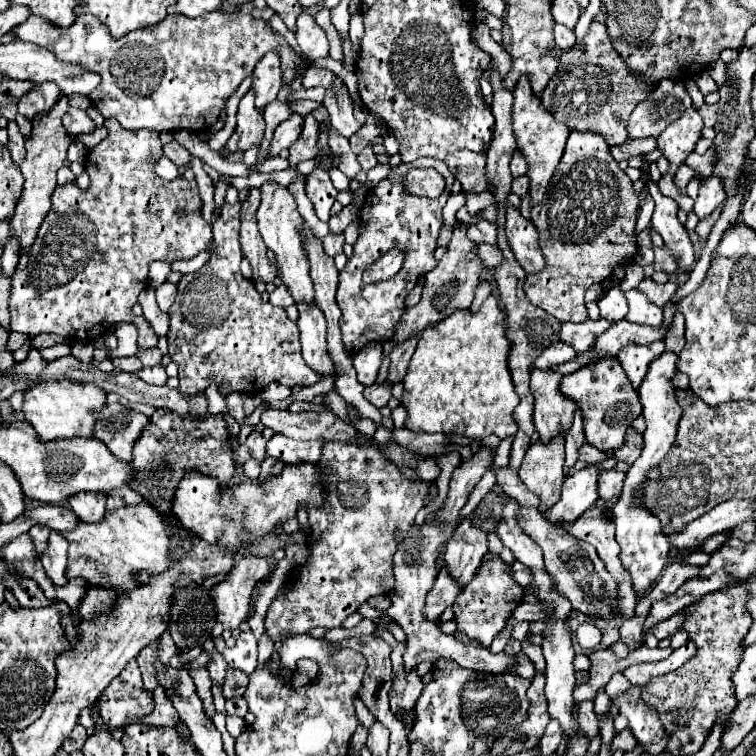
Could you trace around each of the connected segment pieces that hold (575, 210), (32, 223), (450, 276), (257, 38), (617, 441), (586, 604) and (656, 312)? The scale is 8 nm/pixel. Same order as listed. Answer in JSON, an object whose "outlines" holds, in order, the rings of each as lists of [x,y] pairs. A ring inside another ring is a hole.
{"outlines":[[[[571,132],[565,154],[551,178],[551,186],[547,186],[547,198],[531,210],[533,224],[539,232],[539,246],[545,254],[547,266],[535,278],[531,274],[527,276],[525,294],[529,302],[553,314],[559,322],[587,322],[589,314],[583,298],[585,292],[593,284],[605,282],[613,274],[613,268],[617,264],[623,264],[639,254],[635,232],[637,210],[639,200],[631,186],[631,180],[611,156],[607,142],[603,142],[603,136],[591,132]]],[[[63,96],[55,104],[55,110],[51,110],[51,114],[47,114],[47,118],[39,118],[39,122],[33,122],[31,138],[25,140],[27,154],[25,154],[23,164],[19,166],[21,174],[25,176],[25,186],[23,186],[23,194],[19,198],[17,210],[11,218],[11,230],[9,230],[9,236],[15,236],[19,240],[21,250],[33,246],[37,230],[39,230],[43,218],[47,216],[47,212],[51,210],[51,194],[57,186],[57,170],[63,166],[63,162],[67,158],[67,148],[71,144],[69,136],[61,124],[61,118],[67,112],[67,108],[69,108],[69,104],[67,104],[67,98]]],[[[459,224],[453,232],[453,238],[449,242],[449,250],[445,252],[445,256],[439,260],[439,266],[435,270],[431,270],[425,276],[425,288],[423,288],[423,298],[417,306],[407,308],[403,318],[395,324],[395,334],[393,334],[393,342],[401,344],[409,338],[413,338],[415,334],[423,332],[427,326],[435,326],[437,322],[441,322],[443,318],[451,316],[455,310],[467,310],[469,304],[473,302],[473,294],[475,294],[475,286],[479,284],[479,274],[481,274],[481,260],[465,260],[465,256],[473,250],[475,242],[471,242],[465,236],[465,224]]],[[[247,2],[241,6],[239,14],[207,12],[197,18],[173,14],[173,16],[167,16],[163,22],[159,22],[159,26],[133,30],[123,38],[113,38],[111,34],[107,34],[107,26],[103,26],[103,22],[99,22],[97,18],[91,18],[91,14],[77,16],[75,24],[69,26],[67,30],[59,30],[57,26],[43,22],[43,18],[29,16],[13,32],[17,34],[17,40],[43,46],[49,52],[53,52],[61,62],[77,64],[83,70],[99,74],[101,82],[93,92],[87,94],[87,98],[103,114],[103,118],[117,118],[119,124],[127,130],[147,128],[157,132],[163,132],[163,130],[199,132],[203,128],[213,126],[219,120],[227,98],[239,88],[239,84],[251,74],[257,60],[261,60],[267,52],[275,50],[281,58],[283,84],[291,84],[299,76],[299,70],[303,66],[301,58],[297,58],[297,54],[285,42],[285,38],[273,32],[265,20],[253,18],[251,10],[253,10],[253,4]]],[[[603,358],[603,362],[597,362],[595,366],[583,366],[577,372],[567,374],[559,384],[559,392],[579,406],[583,414],[585,442],[601,452],[617,450],[625,440],[625,430],[641,414],[639,394],[631,386],[617,358]]],[[[521,506],[517,522],[519,528],[541,546],[545,570],[553,576],[557,590],[573,604],[573,610],[579,610],[583,614],[603,614],[603,618],[611,618],[611,614],[615,614],[617,584],[611,574],[607,574],[601,558],[595,554],[595,548],[591,544],[579,542],[565,528],[549,526],[549,522],[543,518],[543,514],[539,514],[537,508]]],[[[629,290],[625,294],[625,298],[627,298],[627,304],[629,304],[629,312],[625,316],[627,322],[643,324],[643,326],[653,326],[653,328],[659,328],[663,324],[661,308],[651,304],[643,292]]]]}

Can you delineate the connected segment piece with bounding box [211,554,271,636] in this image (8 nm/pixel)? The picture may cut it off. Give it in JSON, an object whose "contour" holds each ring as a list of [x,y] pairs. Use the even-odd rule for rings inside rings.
{"contour":[[[243,556],[219,584],[211,588],[211,600],[215,604],[213,636],[223,630],[235,630],[249,616],[249,600],[253,588],[271,574],[265,558]]]}

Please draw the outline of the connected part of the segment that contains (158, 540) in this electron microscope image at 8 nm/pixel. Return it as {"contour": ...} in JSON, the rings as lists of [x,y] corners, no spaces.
{"contour":[[[147,502],[107,510],[103,520],[97,524],[79,520],[75,530],[61,532],[61,536],[69,542],[67,578],[85,576],[91,584],[111,586],[113,590],[131,590],[131,574],[135,574],[135,570],[159,574],[159,570],[169,566],[171,540],[165,530],[165,520]]]}

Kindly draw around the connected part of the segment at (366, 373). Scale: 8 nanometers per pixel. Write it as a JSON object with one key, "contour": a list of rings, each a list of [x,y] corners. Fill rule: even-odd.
{"contour":[[[371,342],[359,354],[353,356],[353,368],[357,370],[357,380],[363,386],[371,386],[377,380],[377,370],[381,366],[381,342]]]}

